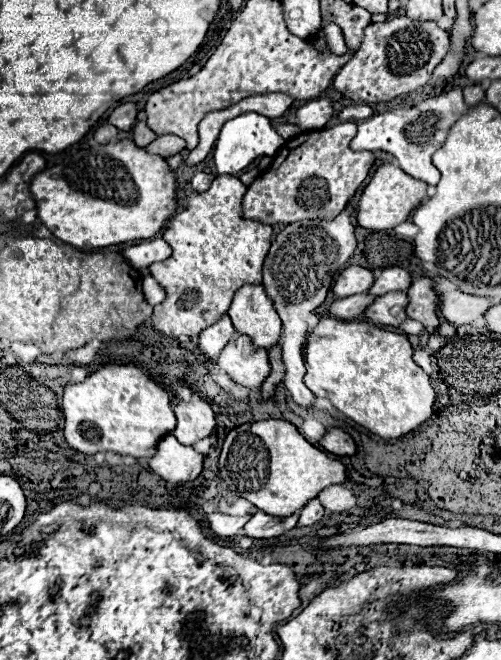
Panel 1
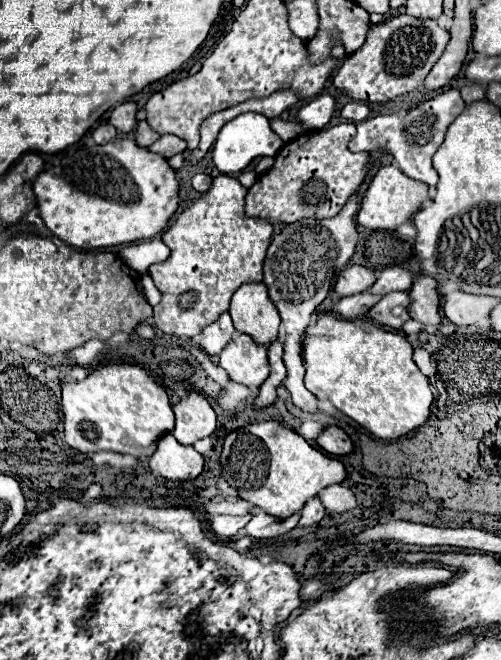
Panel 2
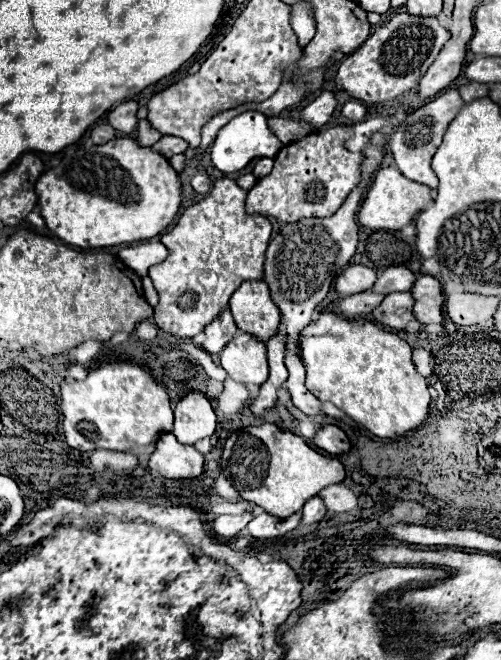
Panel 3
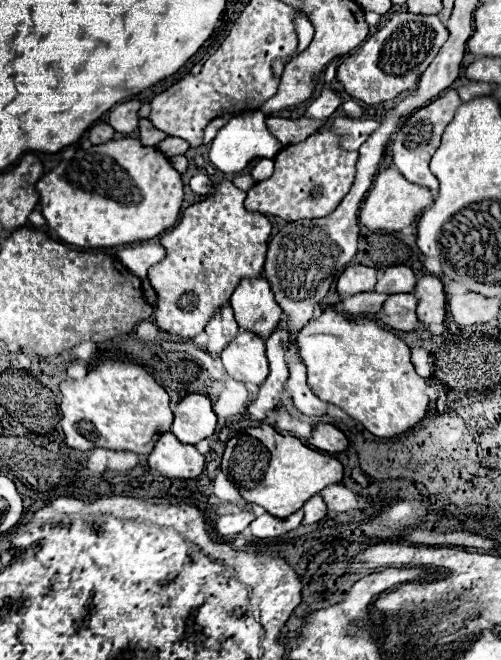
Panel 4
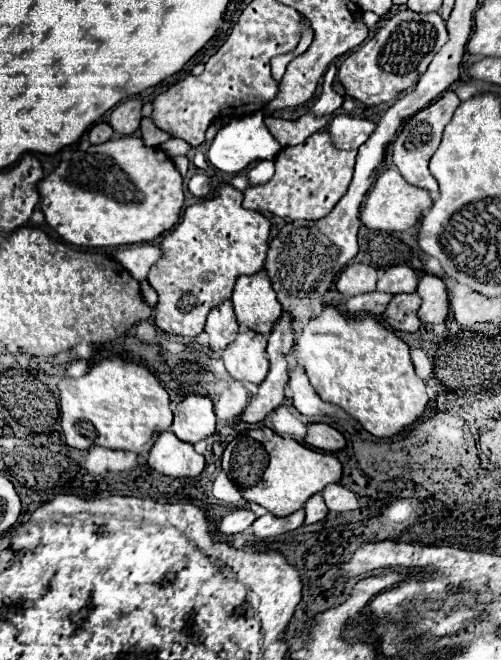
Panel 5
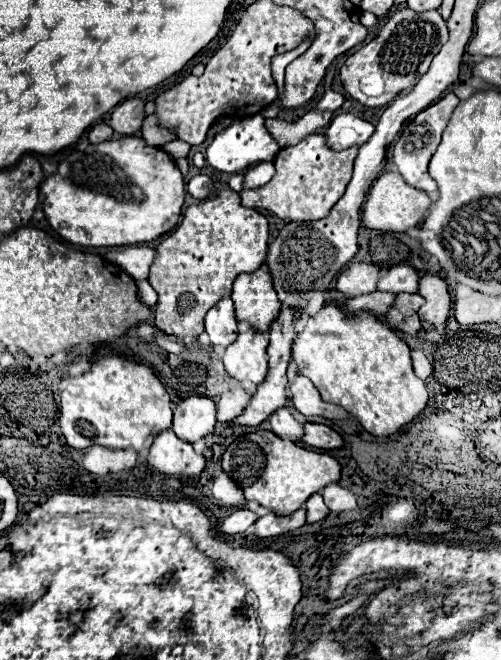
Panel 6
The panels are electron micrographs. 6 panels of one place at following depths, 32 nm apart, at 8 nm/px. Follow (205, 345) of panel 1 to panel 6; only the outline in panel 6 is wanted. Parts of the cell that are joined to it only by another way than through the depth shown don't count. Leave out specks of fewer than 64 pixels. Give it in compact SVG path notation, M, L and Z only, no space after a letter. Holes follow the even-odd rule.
M222 298L214 308L206 314L206 332L210 336L212 346L226 348L238 336L238 322L234 316L234 306L230 298Z

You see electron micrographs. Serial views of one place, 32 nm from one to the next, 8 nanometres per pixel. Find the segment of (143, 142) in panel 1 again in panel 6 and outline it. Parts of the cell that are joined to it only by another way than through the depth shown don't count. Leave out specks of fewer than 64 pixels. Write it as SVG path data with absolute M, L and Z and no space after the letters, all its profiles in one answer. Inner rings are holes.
M146 116L142 122L142 138L146 140L148 146L162 146L162 144L174 140L176 134L172 130L160 128L156 122L156 116Z

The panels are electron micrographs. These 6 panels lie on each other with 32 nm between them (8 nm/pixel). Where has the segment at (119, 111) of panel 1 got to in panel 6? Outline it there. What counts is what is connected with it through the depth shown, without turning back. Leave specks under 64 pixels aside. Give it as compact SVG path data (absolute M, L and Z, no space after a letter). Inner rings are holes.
M132 98L132 100L126 100L124 104L120 104L112 112L110 126L114 128L114 132L134 134L136 130L140 130L142 120L144 120L144 102L138 98Z

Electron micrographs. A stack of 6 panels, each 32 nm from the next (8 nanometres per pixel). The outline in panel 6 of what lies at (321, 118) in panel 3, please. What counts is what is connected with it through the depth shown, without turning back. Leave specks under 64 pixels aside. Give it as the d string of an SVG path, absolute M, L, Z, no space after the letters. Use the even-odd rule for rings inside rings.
M326 88L324 96L320 98L320 102L316 104L314 110L318 110L318 112L334 112L334 110L340 108L342 104L344 104L344 96L338 94L338 92L332 92L330 88Z

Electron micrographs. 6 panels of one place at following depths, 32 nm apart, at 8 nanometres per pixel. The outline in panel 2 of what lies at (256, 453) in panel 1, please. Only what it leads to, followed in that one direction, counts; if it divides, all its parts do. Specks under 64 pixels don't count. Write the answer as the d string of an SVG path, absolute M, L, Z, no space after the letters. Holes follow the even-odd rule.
M276 420L246 424L232 430L224 440L220 466L222 478L236 488L244 500L278 518L288 518L302 510L308 498L318 496L326 486L346 480L346 470L340 460L332 460L314 450L292 426Z

